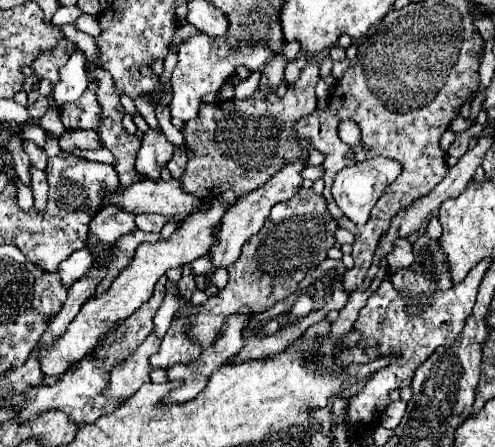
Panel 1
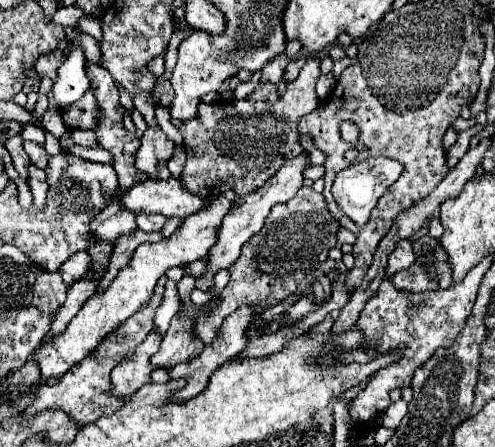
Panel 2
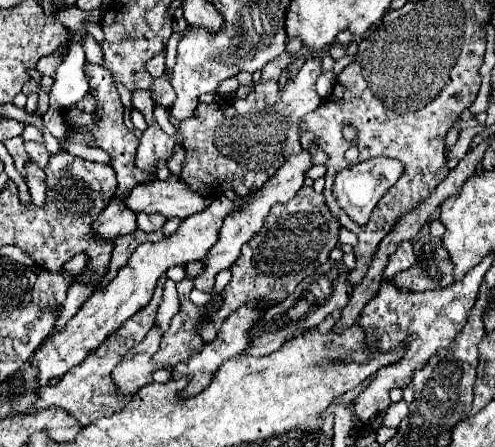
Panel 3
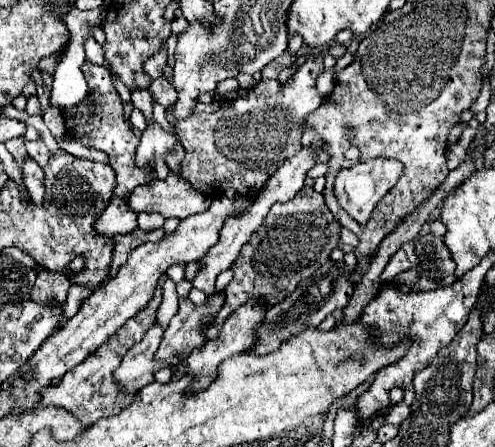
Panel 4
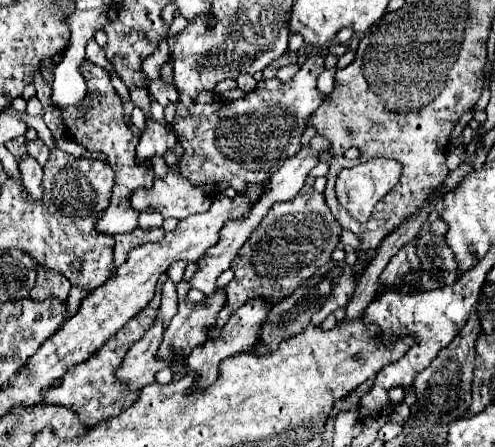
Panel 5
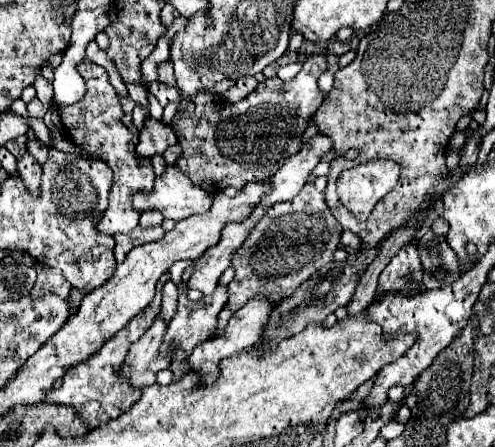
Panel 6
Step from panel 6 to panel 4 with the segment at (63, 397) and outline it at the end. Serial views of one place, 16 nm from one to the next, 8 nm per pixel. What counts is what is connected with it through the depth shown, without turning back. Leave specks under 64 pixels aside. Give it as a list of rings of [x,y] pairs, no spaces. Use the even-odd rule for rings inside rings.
[[[160,276],[158,286],[156,286],[156,294],[142,312],[138,312],[132,320],[128,320],[128,324],[124,324],[124,328],[120,328],[120,332],[116,332],[114,338],[110,336],[108,342],[104,342],[92,356],[88,356],[76,368],[68,370],[58,386],[44,388],[42,400],[36,406],[62,406],[66,410],[72,410],[74,416],[78,416],[78,420],[84,426],[92,426],[100,418],[116,416],[116,412],[122,412],[136,398],[136,394],[128,396],[126,392],[120,392],[120,386],[114,380],[114,370],[120,364],[120,360],[124,358],[124,354],[130,350],[130,346],[146,334],[146,328],[150,328],[154,324],[156,310],[160,306],[160,298],[162,298],[162,284],[166,282],[166,278],[168,276]]]

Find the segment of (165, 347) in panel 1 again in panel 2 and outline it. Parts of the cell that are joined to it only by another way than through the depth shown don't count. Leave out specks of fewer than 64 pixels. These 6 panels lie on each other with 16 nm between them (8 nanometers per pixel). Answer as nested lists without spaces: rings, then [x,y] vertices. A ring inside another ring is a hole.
[[[184,274],[184,278],[178,282],[178,294],[182,308],[180,312],[172,318],[172,324],[168,332],[162,338],[160,350],[152,356],[152,362],[162,368],[172,368],[178,362],[188,362],[192,356],[200,354],[204,344],[192,336],[192,316],[200,312],[198,306],[190,302],[190,292],[194,290],[194,278]]]

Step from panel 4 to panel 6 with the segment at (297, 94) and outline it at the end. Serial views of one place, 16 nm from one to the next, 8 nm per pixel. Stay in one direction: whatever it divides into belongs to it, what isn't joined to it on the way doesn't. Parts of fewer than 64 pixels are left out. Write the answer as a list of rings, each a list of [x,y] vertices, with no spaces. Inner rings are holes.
[[[312,54],[290,82],[282,82],[280,78],[260,82],[248,98],[236,104],[224,98],[210,104],[192,104],[184,116],[174,116],[172,120],[182,148],[176,166],[202,188],[212,184],[214,188],[234,186],[242,190],[246,182],[268,180],[286,158],[302,148],[302,134],[308,128],[308,120],[312,120],[312,112],[320,108],[326,96],[318,88],[318,78],[326,70],[326,56]]]

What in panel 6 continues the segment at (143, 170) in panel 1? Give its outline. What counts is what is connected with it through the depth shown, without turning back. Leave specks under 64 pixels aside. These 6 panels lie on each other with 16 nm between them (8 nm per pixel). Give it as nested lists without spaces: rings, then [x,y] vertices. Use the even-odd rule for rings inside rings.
[[[148,116],[144,120],[144,128],[140,128],[138,132],[136,152],[140,156],[150,158],[154,154],[162,154],[168,146],[174,146],[174,144],[176,144],[176,132],[172,130],[172,126]]]

